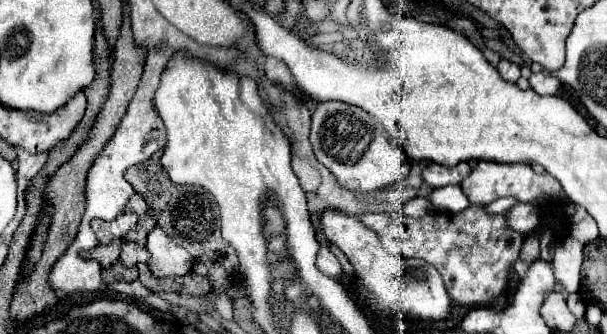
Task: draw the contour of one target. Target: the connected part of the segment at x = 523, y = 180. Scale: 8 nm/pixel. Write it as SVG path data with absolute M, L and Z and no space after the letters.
M481 160L471 170L467 180L463 180L461 188L471 204L489 204L489 202L505 198L505 196L513 196L519 202L531 202L543 194L551 196L551 198L559 198L559 200L567 198L563 186L553 176L535 174L529 164L495 164L495 162L487 162L487 160Z

